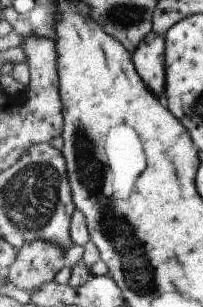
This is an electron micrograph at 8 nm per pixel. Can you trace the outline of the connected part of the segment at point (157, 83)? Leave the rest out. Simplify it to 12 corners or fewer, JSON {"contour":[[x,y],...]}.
{"contour":[[151,32],[133,54],[149,90],[165,100],[166,38]]}

